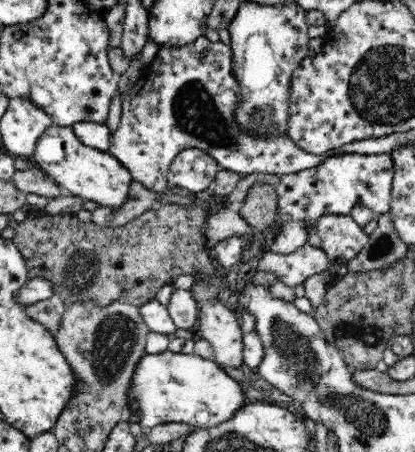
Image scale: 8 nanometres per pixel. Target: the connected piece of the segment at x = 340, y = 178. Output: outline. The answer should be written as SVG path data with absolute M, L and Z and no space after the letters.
M342 153L331 156L317 167L304 169L297 173L283 174L281 181L275 187L278 195L278 219L276 224L284 225L284 232L281 232L269 247L269 251L277 255L289 255L302 245L307 243L307 236L303 226L306 223L315 227L317 218L325 214L347 215L355 204L361 204L372 209L375 214L382 214L390 209L392 196L392 177L394 174L393 162L389 154L359 154Z

